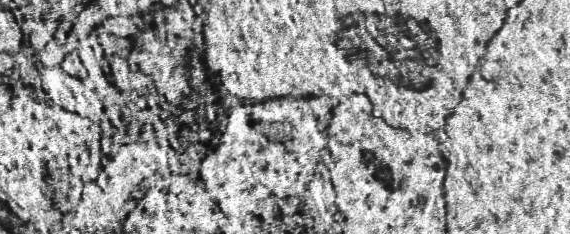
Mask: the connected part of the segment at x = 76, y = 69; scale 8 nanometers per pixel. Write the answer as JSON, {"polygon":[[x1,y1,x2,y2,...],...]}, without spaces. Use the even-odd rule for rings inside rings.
{"polygon":[[70,52,70,54,66,54,66,56,62,58,60,68,62,68,64,72,72,74,72,76,80,76,80,74,82,74,82,64,80,64,80,60,78,60,78,56,76,56,74,52]]}

